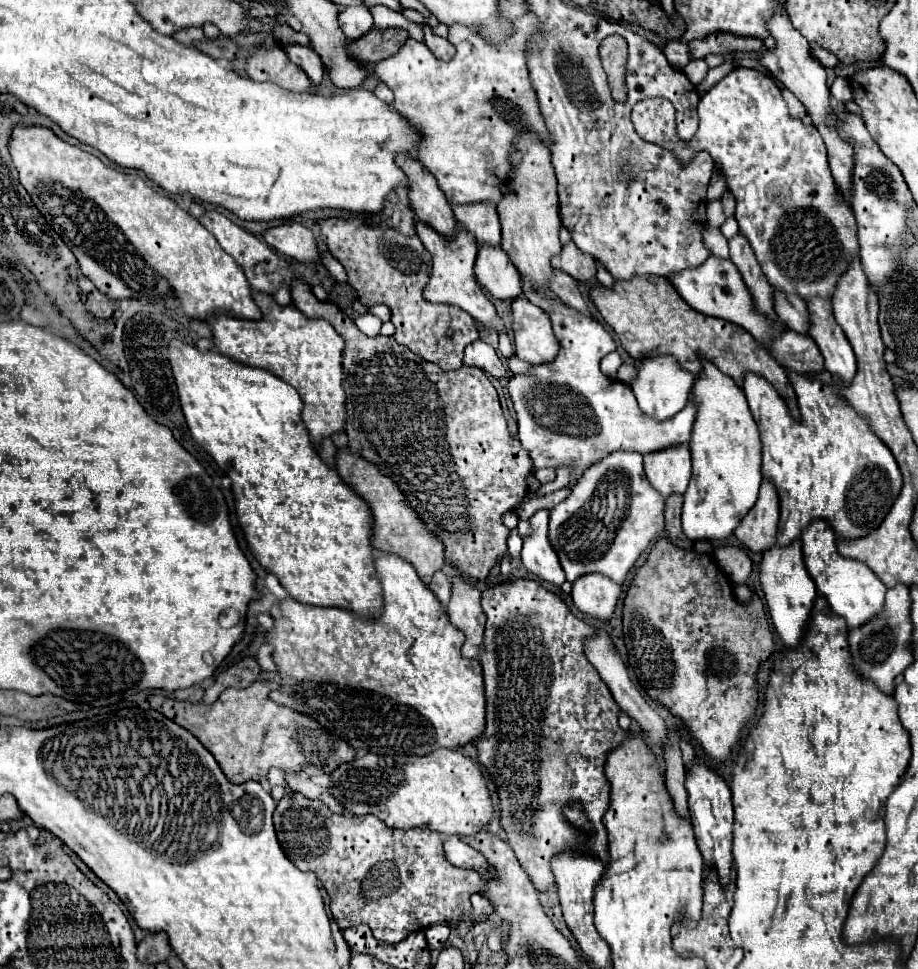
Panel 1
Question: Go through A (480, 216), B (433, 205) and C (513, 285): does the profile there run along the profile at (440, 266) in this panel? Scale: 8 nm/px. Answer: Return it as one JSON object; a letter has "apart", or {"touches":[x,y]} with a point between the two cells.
{"A":{"touches":[471,235]},"B":{"touches":[437,232]},"C":{"touches":[477,280]}}

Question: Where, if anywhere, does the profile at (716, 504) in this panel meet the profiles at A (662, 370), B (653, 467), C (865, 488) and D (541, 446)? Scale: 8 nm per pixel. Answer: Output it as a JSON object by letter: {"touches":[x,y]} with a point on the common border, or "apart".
{"A":{"touches":[692,385]},"B":{"touches":[691,468]},"C":{"touches":[757,429]},"D":{"touches":[695,416]}}

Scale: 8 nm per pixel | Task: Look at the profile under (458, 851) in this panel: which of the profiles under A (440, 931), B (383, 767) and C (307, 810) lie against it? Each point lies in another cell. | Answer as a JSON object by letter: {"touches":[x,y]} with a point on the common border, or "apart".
{"A":"apart","B":{"touches":[452,834]},"C":{"touches":[452,863]}}

